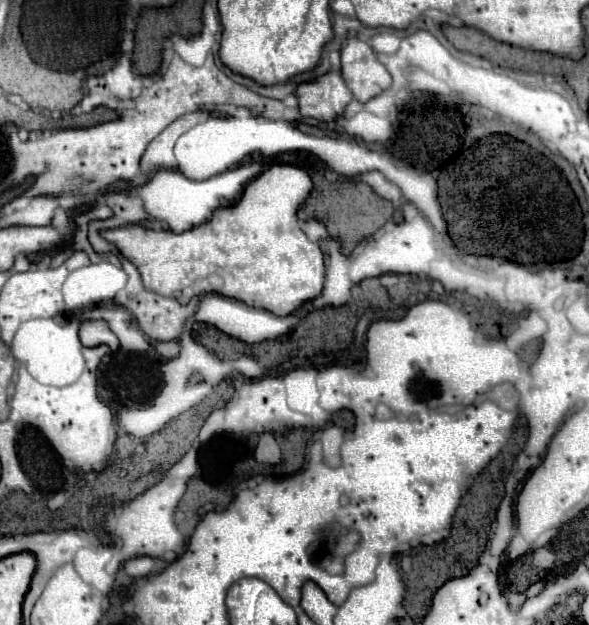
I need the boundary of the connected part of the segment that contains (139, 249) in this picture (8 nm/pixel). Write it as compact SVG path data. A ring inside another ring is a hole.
M271 165L265 173L255 177L243 191L239 203L231 207L215 209L211 219L205 223L183 231L153 231L143 227L141 223L129 223L117 229L105 229L101 235L115 243L117 249L137 265L143 283L149 291L173 297L183 305L189 303L195 295L219 293L237 301L247 303L249 307L269 309L275 315L293 313L303 301L315 299L323 289L323 253L317 243L309 241L297 223L297 207L305 201L311 191L309 175L293 165Z

